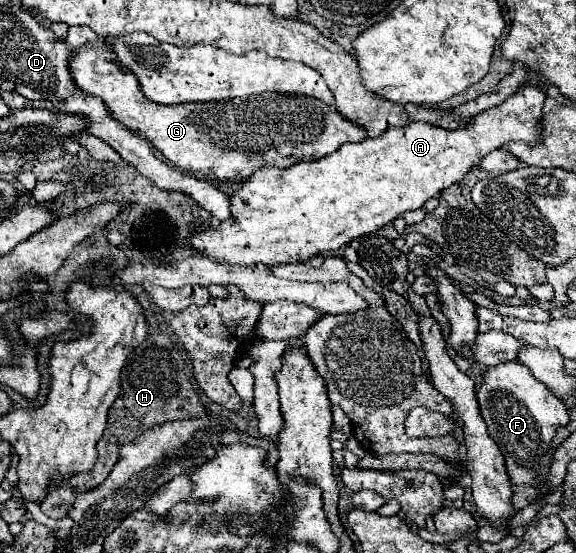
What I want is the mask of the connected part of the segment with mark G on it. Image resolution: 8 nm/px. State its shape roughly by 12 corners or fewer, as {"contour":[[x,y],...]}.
{"contour":[[103,42],[71,74],[179,170],[243,182],[365,130],[321,100],[163,106]]}

